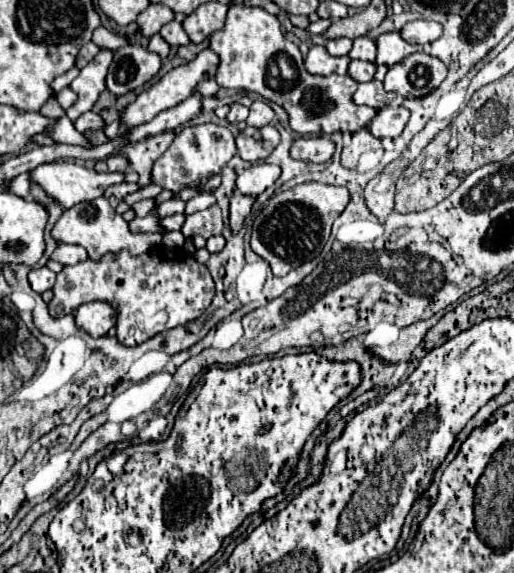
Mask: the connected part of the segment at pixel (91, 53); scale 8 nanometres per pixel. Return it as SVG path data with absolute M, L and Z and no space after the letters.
M88 42L88 44L84 44L82 48L80 48L80 52L78 52L78 58L76 58L76 68L84 68L96 54L100 52L100 48L94 44L94 42Z

